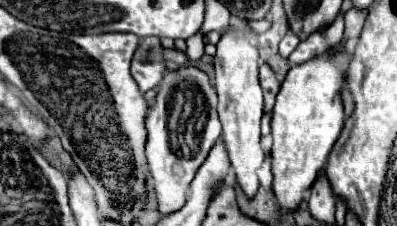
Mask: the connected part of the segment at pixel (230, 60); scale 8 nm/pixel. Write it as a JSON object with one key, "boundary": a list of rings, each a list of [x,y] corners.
{"boundary":[[[237,20],[229,24],[227,32],[221,36],[215,54],[215,90],[219,96],[217,112],[223,124],[223,144],[229,154],[229,164],[235,170],[237,184],[243,194],[251,200],[259,190],[257,170],[263,164],[263,150],[259,144],[261,116],[263,116],[263,92],[259,86],[259,50],[255,42],[257,34],[249,30],[247,22]]]}

